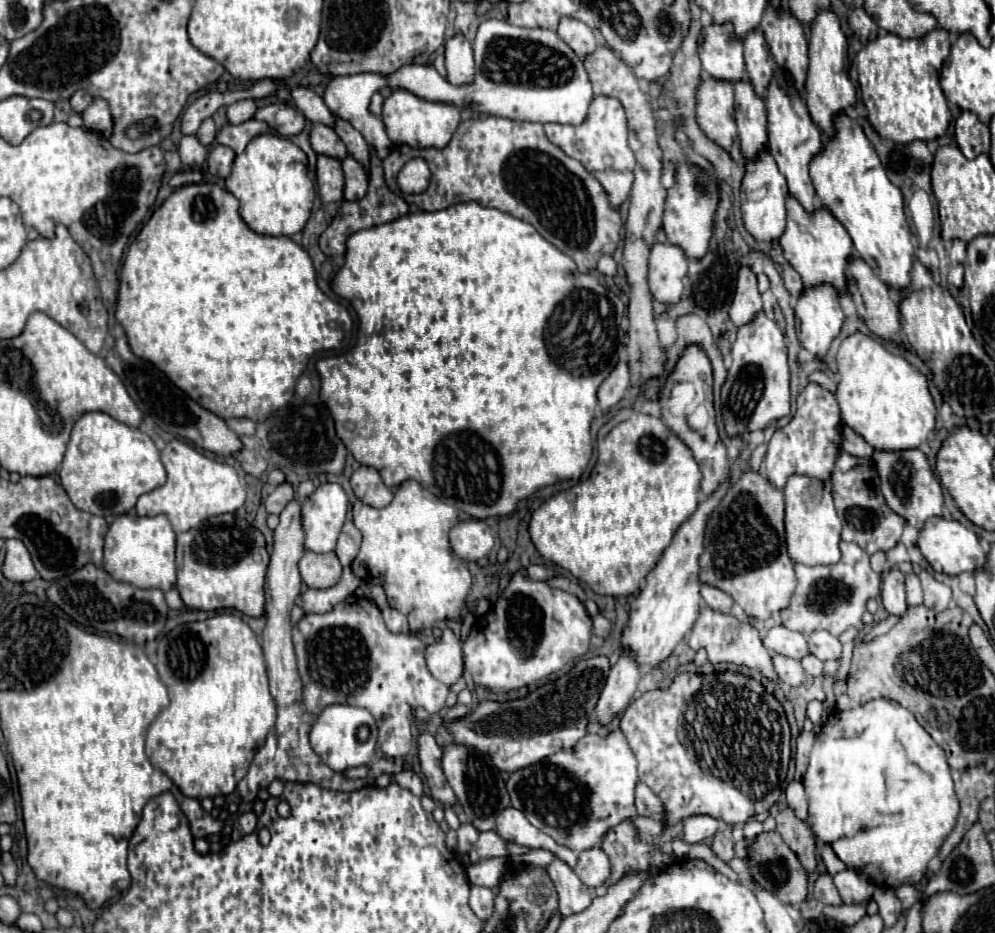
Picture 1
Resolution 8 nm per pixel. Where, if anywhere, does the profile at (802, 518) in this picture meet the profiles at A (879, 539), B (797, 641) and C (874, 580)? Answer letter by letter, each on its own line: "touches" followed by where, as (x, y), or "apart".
A: touches (836, 513)
B: apart
C: touches (823, 564)

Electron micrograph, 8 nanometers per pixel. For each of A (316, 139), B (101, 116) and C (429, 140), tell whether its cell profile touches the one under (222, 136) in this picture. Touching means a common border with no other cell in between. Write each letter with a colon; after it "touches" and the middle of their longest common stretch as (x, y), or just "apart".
A: apart
B: apart
C: apart

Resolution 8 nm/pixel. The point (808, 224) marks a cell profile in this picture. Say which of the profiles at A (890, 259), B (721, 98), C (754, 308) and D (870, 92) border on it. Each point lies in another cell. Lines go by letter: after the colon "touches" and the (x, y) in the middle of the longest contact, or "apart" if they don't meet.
A: touches (842, 225)
B: apart
C: apart
D: apart

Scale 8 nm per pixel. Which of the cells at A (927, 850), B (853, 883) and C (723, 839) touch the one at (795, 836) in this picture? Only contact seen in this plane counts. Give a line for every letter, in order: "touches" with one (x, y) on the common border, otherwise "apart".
A: touches (812, 830)
B: apart
C: apart

